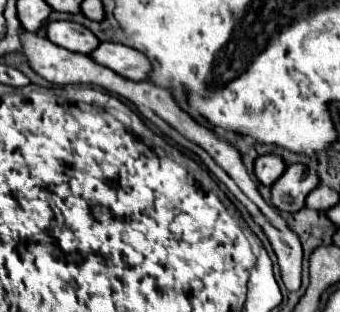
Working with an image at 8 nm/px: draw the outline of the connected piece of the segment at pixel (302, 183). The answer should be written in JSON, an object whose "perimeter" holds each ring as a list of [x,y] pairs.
{"perimeter":[[[292,164],[286,172],[272,184],[272,206],[280,212],[298,212],[304,208],[308,192],[318,186],[318,178],[312,170],[302,164]]]}

